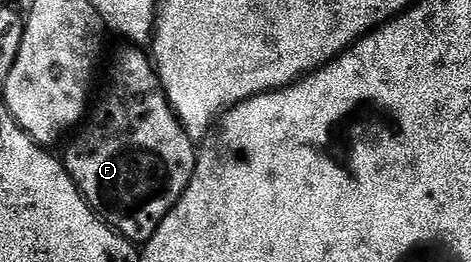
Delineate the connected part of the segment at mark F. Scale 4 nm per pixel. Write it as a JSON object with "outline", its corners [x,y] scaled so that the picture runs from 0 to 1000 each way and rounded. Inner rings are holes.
{"outline":[[[259,172],[221,271],[223,256],[212,286],[217,336],[210,347],[206,336],[204,374],[180,443],[178,481],[140,561],[136,634],[166,710],[166,733],[217,847],[227,851],[274,927],[308,935],[323,889],[331,889],[340,844],[348,844],[355,813],[395,733],[420,611],[416,546],[395,519],[386,469],[361,412],[335,279],[308,191],[282,172]]]}

